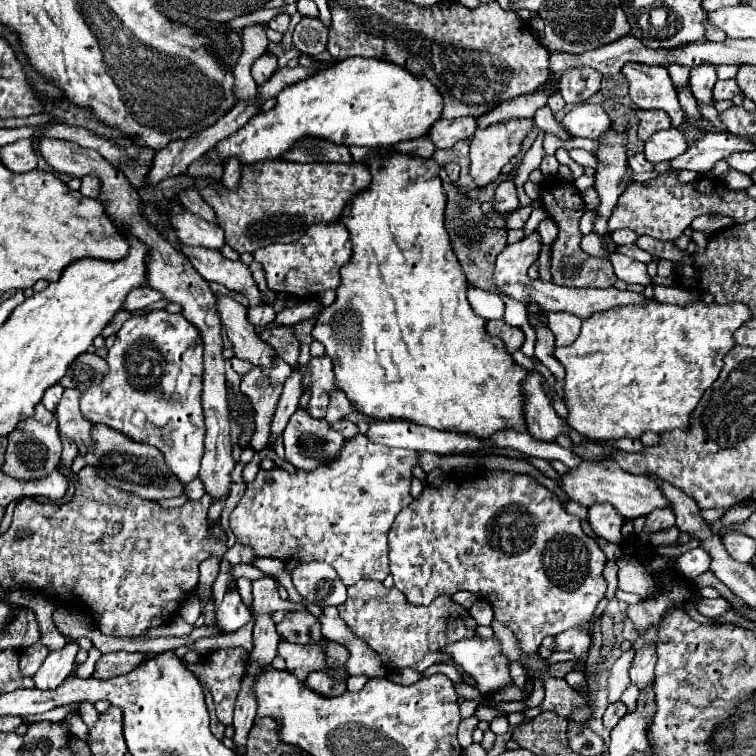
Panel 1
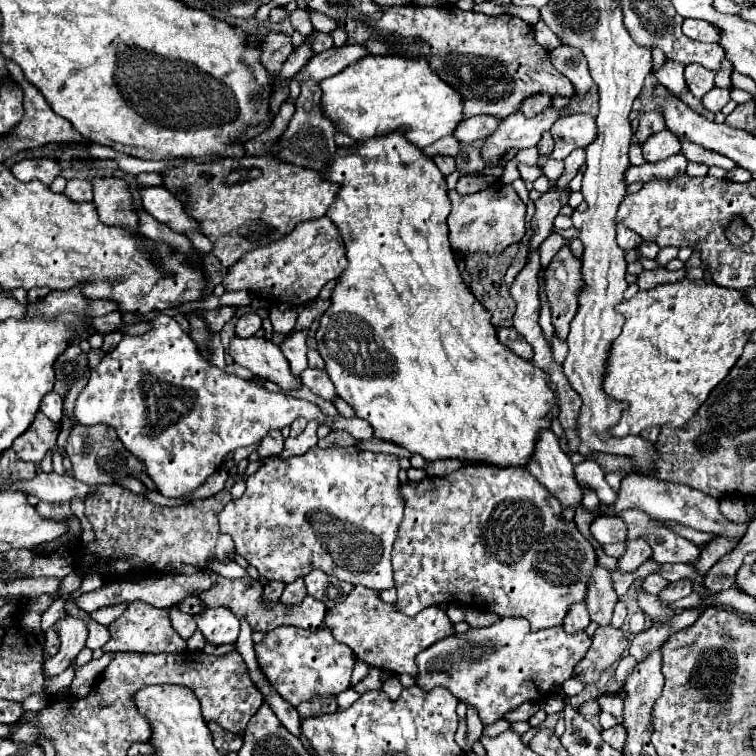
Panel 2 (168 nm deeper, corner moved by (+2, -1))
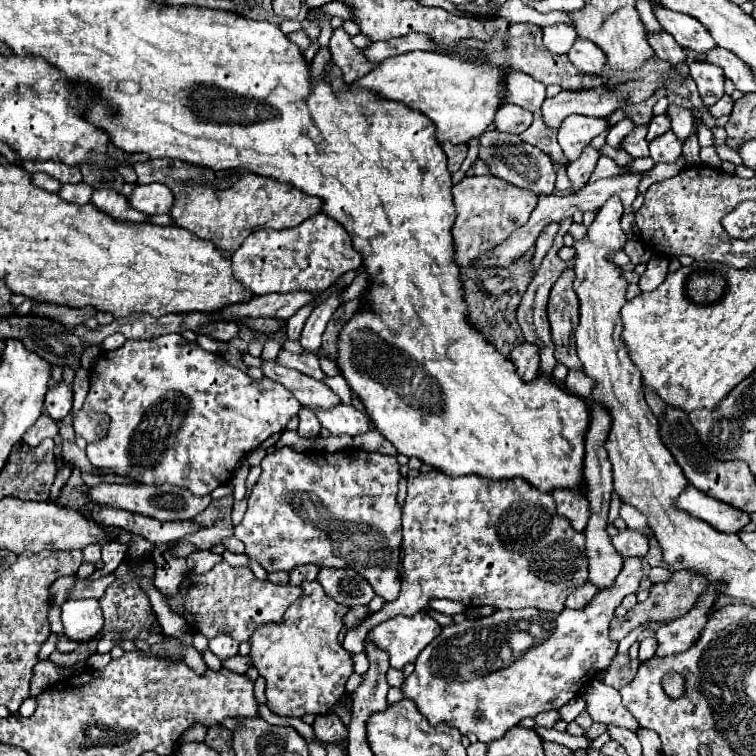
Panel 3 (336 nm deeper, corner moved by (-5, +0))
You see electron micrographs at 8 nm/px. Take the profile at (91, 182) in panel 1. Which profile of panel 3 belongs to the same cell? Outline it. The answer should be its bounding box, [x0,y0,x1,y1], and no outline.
[58,182,92,204]

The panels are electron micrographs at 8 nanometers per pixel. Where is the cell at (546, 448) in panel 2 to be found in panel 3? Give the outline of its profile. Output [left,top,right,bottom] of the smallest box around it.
[552,490,590,532]

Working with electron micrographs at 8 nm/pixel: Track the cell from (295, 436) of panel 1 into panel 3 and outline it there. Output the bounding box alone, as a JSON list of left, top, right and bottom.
[298,408,320,438]

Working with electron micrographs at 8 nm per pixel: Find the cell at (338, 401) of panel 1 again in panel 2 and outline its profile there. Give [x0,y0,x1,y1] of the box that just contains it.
[303,369,337,401]

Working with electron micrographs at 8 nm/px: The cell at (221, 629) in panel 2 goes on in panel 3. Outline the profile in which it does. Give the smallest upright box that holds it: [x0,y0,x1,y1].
[210,636,238,662]

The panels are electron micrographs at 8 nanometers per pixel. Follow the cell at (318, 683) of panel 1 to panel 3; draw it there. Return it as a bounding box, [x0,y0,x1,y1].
[312,714,348,744]

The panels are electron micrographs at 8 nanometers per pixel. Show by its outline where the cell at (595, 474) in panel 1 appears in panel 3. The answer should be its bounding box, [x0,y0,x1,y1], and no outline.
[678,484,750,534]

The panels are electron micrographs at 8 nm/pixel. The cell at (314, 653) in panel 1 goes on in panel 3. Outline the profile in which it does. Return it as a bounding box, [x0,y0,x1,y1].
[250,582,354,716]

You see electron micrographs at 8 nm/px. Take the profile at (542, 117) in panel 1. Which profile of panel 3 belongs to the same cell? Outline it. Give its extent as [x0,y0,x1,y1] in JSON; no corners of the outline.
[506,68,546,110]

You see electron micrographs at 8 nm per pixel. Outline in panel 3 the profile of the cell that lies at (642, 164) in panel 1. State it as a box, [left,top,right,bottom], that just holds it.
[622,126,648,158]

